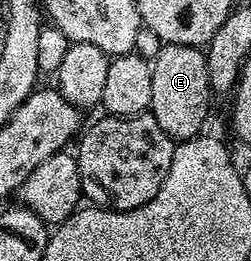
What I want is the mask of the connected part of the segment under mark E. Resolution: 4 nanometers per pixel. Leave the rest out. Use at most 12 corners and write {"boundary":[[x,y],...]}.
{"boundary":[[161,44],[150,112],[177,142],[197,136],[214,97],[205,50]]}

